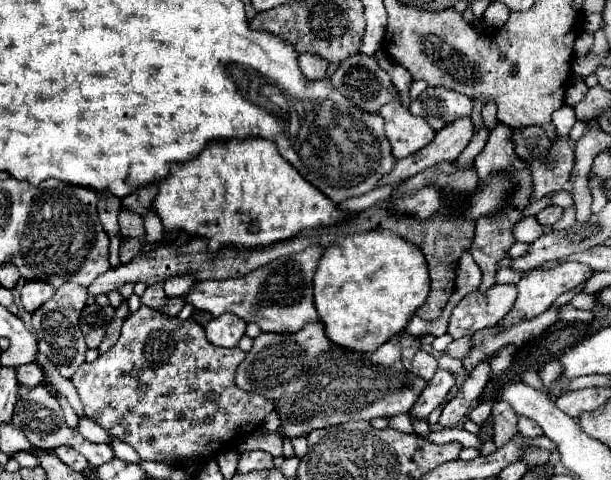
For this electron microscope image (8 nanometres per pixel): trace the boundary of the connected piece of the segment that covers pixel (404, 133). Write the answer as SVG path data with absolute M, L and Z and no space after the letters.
M390 102L380 110L384 118L384 132L390 140L394 158L406 158L434 138L434 130L426 124L426 120L412 116L400 102Z

